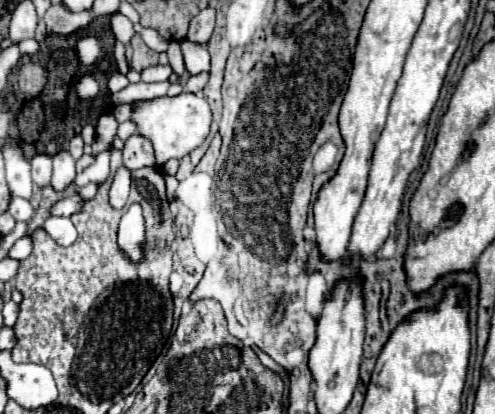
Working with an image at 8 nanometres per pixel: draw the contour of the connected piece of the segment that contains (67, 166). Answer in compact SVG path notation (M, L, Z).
M60 150L58 154L52 156L54 162L54 172L52 172L52 188L56 192L64 192L76 178L74 170L74 158L70 156L68 150Z

